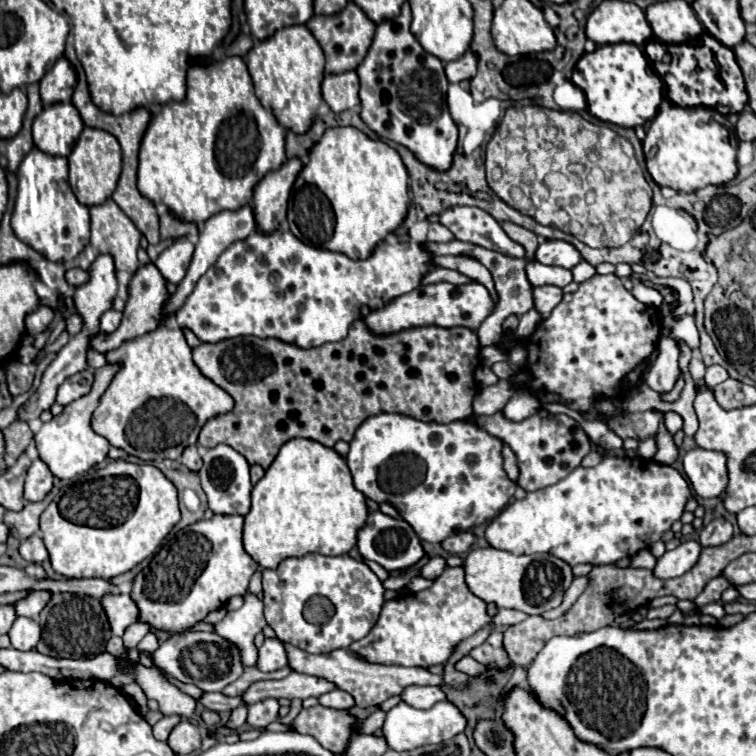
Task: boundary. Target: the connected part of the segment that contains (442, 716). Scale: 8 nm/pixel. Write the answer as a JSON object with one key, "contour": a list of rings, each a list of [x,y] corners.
{"contour":[[[444,700],[444,702],[436,702],[432,708],[428,710],[418,710],[408,706],[406,702],[396,704],[392,710],[388,710],[386,714],[386,722],[384,722],[384,738],[388,740],[388,746],[392,750],[412,750],[412,748],[420,748],[426,744],[440,744],[444,740],[454,738],[456,734],[466,730],[466,716],[458,710],[458,706],[454,706],[452,702]]]}

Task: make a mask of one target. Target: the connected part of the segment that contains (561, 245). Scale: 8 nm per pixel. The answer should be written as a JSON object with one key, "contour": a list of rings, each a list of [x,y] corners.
{"contour":[[[544,240],[536,248],[536,260],[542,264],[554,264],[572,270],[582,260],[582,256],[566,240]]]}

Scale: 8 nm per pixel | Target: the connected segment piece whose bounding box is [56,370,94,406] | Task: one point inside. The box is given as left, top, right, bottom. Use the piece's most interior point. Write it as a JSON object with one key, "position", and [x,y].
{"position":[79,385]}

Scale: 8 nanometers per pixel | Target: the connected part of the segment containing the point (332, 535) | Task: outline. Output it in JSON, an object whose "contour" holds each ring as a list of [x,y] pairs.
{"contour":[[[292,438],[280,446],[266,474],[252,488],[244,550],[262,568],[276,568],[284,558],[310,552],[342,556],[356,544],[356,534],[366,516],[366,496],[354,488],[346,460],[316,440]]]}

